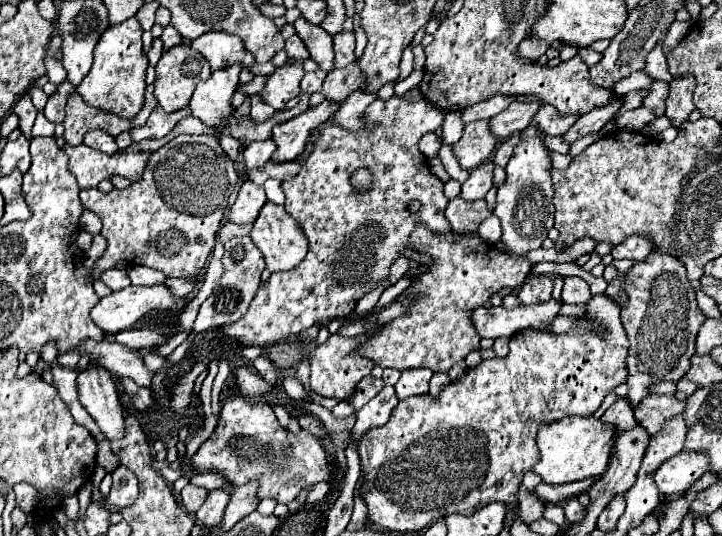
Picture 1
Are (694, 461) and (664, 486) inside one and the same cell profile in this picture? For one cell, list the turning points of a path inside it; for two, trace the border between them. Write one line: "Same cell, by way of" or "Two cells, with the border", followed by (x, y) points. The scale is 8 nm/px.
Same cell, by way of (666, 485)

